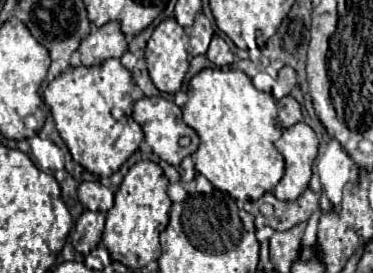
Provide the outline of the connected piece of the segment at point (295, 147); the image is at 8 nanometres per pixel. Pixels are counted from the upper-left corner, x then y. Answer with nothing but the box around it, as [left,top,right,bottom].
[273,121,319,201]

